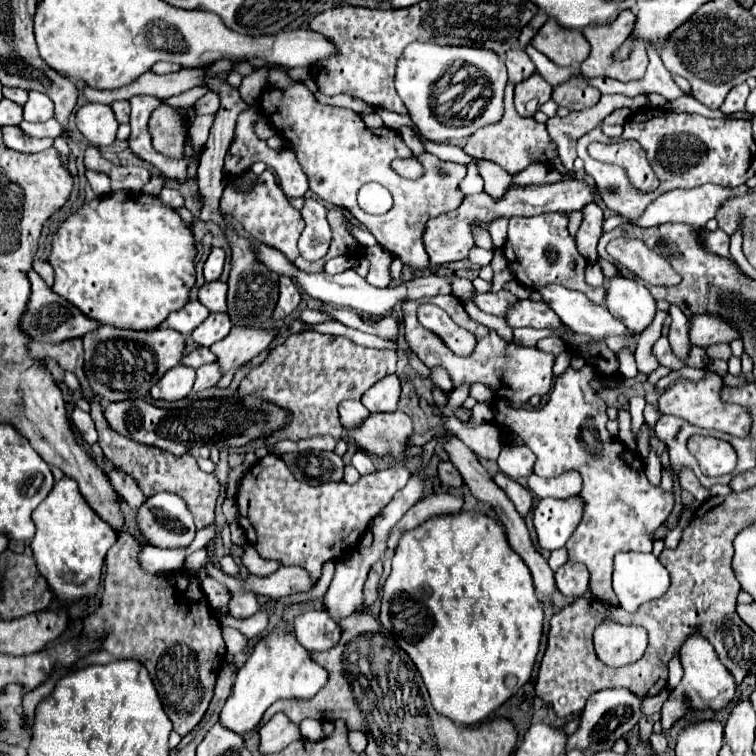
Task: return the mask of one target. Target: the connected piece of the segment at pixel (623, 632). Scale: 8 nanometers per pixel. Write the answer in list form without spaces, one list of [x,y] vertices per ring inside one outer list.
[[[614,622],[600,624],[594,630],[594,646],[598,658],[612,666],[628,666],[642,658],[644,650],[648,644],[648,636],[644,628],[634,628],[634,626],[620,626]]]

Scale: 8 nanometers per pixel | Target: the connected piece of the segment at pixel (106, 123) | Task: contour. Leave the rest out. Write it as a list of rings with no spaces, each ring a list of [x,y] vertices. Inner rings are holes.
[[[92,102],[84,104],[76,112],[76,126],[82,132],[82,136],[98,148],[110,146],[118,130],[118,122],[114,118],[112,108],[106,104],[92,104]]]

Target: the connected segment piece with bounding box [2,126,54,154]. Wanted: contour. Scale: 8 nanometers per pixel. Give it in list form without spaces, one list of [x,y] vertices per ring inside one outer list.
[[[4,126],[4,142],[8,148],[16,150],[16,152],[24,152],[24,154],[34,154],[34,152],[42,152],[46,148],[50,148],[54,144],[52,138],[30,138],[24,136],[24,132],[18,126]]]

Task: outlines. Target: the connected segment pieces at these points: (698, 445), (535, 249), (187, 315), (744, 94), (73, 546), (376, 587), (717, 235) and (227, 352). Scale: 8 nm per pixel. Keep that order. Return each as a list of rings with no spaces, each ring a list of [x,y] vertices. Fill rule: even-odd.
[[[696,434],[690,436],[688,450],[696,456],[700,470],[706,476],[724,476],[736,468],[736,452],[726,440]]]
[[[546,212],[534,218],[510,218],[504,254],[514,278],[526,287],[539,290],[547,284],[560,284],[581,291],[595,304],[603,305],[604,286],[592,287],[584,282],[586,258],[576,250],[574,238],[568,234],[568,214]]]
[[[188,300],[178,312],[172,312],[166,318],[166,324],[174,330],[178,330],[180,334],[188,336],[198,324],[202,324],[208,318],[208,308],[204,308],[198,300]]]
[[[748,84],[734,86],[734,88],[728,92],[728,96],[726,96],[724,104],[720,106],[720,110],[722,110],[724,114],[734,114],[734,112],[744,110],[744,102],[746,102],[746,98],[748,98],[748,92],[750,92]]]
[[[62,478],[54,484],[48,498],[32,512],[36,524],[36,536],[32,540],[32,552],[40,574],[50,582],[50,588],[60,604],[72,604],[80,598],[94,596],[100,586],[106,552],[118,540],[118,532],[104,524],[104,520],[90,508],[80,494],[76,480]],[[64,572],[74,572],[74,580],[62,580]]]
[[[376,562],[368,574],[368,580],[364,584],[364,606],[362,608],[368,608],[372,604],[378,604],[380,602],[380,578],[382,578],[382,572],[384,572],[384,566],[382,562]]]
[[[722,230],[706,232],[704,238],[702,238],[702,242],[704,242],[704,246],[706,246],[710,252],[720,254],[720,256],[730,256],[730,254],[728,254],[728,242],[730,242],[730,238],[728,238],[728,234],[722,232]]]
[[[232,328],[230,334],[224,340],[210,346],[210,350],[216,354],[216,362],[220,364],[222,372],[228,372],[258,356],[272,342],[274,336],[274,330]]]

